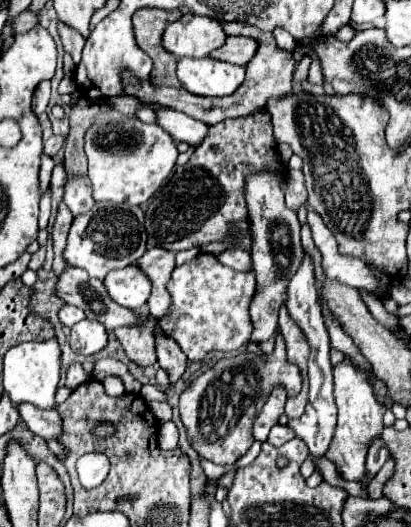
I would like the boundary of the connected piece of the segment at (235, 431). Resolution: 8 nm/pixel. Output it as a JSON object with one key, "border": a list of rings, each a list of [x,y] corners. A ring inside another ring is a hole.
{"border":[[[277,331],[273,353],[239,353],[235,357],[219,359],[211,369],[201,373],[179,399],[181,419],[187,427],[193,449],[219,465],[235,463],[247,453],[255,443],[253,439],[253,421],[257,419],[261,407],[275,387],[285,387],[287,395],[293,397],[301,391],[303,377],[297,365],[289,363],[285,355],[285,339]]]}

